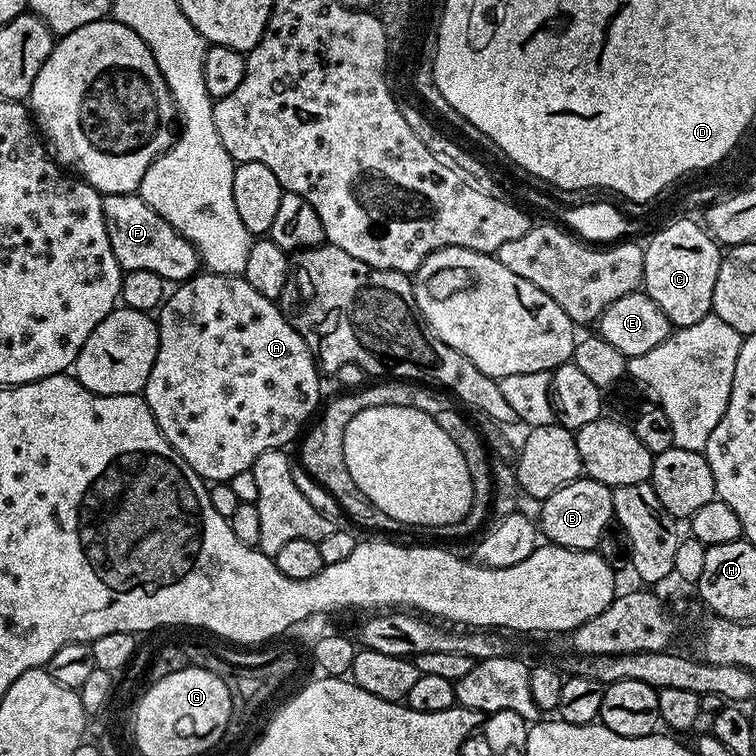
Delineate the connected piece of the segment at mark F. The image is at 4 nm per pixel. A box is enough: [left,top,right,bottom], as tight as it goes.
[102,194,201,282]

